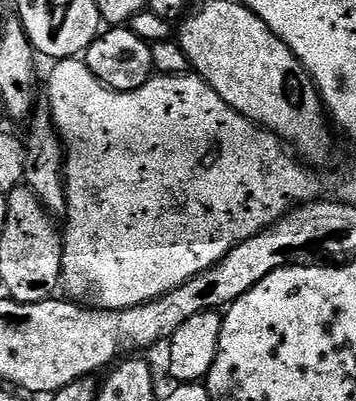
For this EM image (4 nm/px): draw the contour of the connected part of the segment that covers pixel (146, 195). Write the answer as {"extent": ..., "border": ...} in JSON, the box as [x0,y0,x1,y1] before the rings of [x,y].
{"extent":[47,57,319,310],"border":[[[82,57],[60,58],[52,66],[55,67],[47,78],[47,102],[51,105],[51,121],[65,143],[67,230],[65,226],[62,285],[71,293],[68,295],[72,299],[87,300],[83,298],[92,294],[99,301],[96,303],[104,310],[128,310],[143,302],[151,302],[154,298],[160,298],[161,295],[185,285],[201,272],[213,268],[235,246],[248,242],[274,222],[280,222],[290,210],[312,201],[318,195],[315,194],[319,190],[318,180],[276,134],[264,130],[256,122],[243,118],[241,112],[229,108],[229,104],[222,102],[217,92],[209,88],[205,79],[194,72],[152,76],[145,85],[136,90],[109,90],[96,80]]]}

